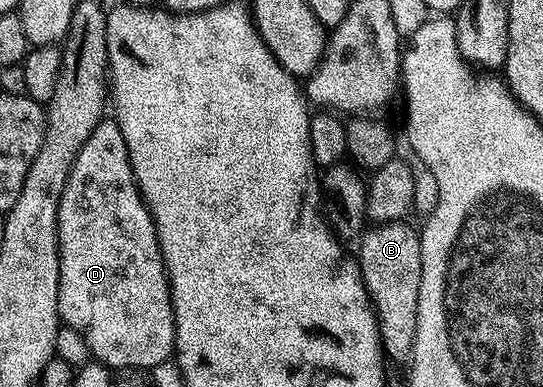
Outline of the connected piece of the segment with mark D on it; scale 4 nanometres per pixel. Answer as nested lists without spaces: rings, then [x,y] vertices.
[[[115,118],[101,119],[94,133],[86,137],[86,145],[82,145],[62,189],[56,236],[60,246],[60,322],[82,333],[91,358],[108,369],[151,369],[169,362],[174,355],[176,326],[172,320],[168,276],[164,274],[164,258],[160,255],[160,242],[152,226],[152,217],[136,188],[122,129],[118,129]]]

